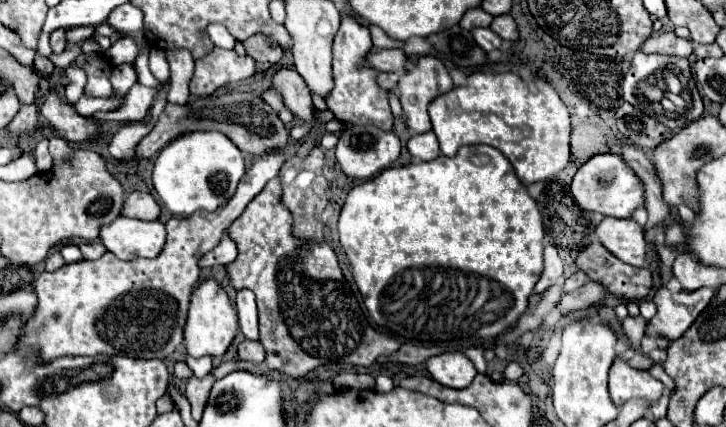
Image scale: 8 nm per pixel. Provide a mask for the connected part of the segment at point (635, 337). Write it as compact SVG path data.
M643 316L625 318L623 320L623 330L625 330L625 336L629 338L629 342L633 344L633 348L643 352L641 350L641 338L645 336L645 320L643 320Z

